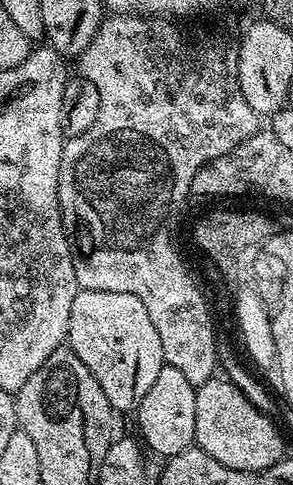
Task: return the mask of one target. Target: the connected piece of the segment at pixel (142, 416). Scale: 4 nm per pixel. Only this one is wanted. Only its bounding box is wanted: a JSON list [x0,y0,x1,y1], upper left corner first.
[134,364,197,458]

